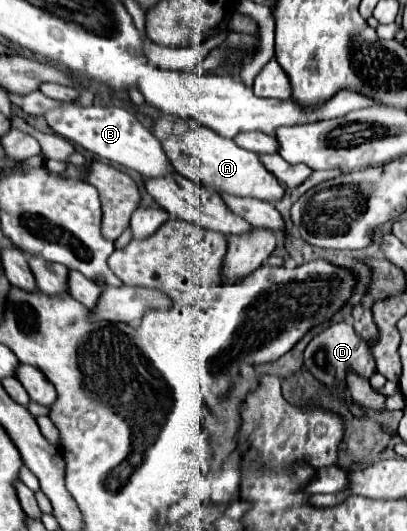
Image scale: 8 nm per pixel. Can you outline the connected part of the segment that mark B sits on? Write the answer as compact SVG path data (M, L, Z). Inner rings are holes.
M63 105L47 111L45 119L57 135L69 139L71 143L81 145L83 149L91 151L99 159L121 163L133 171L139 171L143 177L149 177L149 179L159 179L173 173L171 161L167 159L159 139L155 139L155 135L149 129L145 129L135 115L131 115L121 107Z

